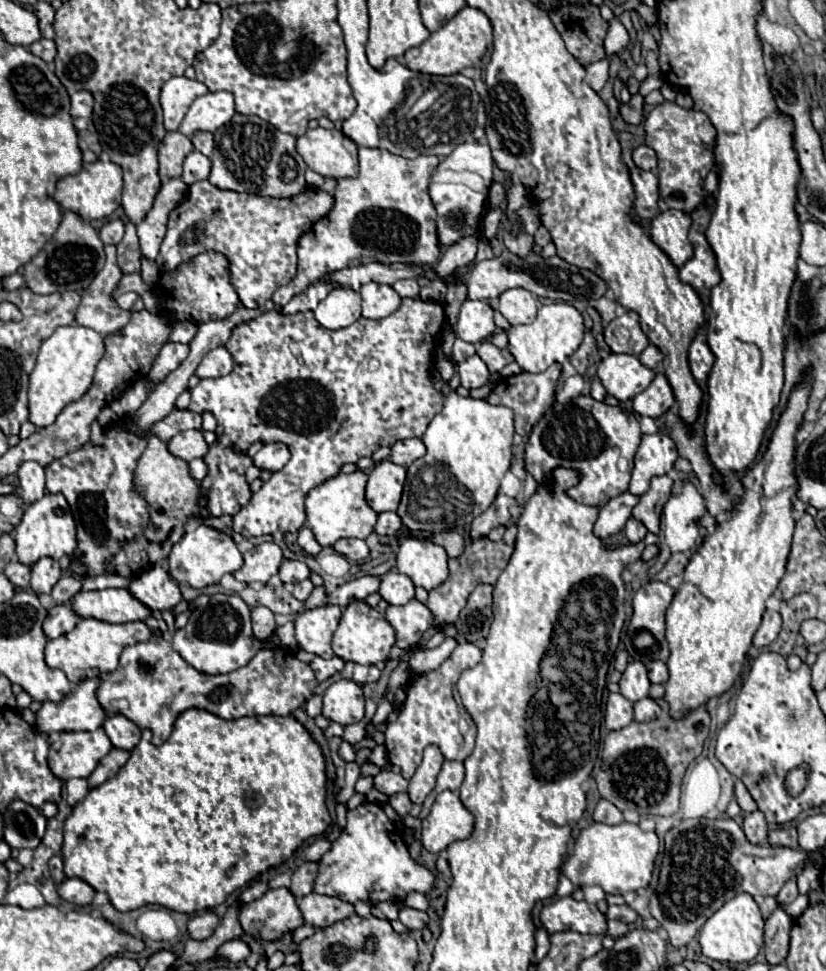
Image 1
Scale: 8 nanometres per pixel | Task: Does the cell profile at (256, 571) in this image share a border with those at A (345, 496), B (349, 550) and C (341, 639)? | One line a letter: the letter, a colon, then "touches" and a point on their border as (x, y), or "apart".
A: apart
B: apart
C: apart

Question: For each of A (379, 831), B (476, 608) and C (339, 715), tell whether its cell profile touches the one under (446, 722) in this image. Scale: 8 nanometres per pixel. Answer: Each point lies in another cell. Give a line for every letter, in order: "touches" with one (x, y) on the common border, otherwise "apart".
A: apart
B: touches (471, 642)
C: apart

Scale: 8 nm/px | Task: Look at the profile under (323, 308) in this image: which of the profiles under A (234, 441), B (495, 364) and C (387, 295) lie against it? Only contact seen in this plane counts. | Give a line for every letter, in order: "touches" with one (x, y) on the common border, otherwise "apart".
A: touches (329, 328)
B: apart
C: touches (361, 302)

